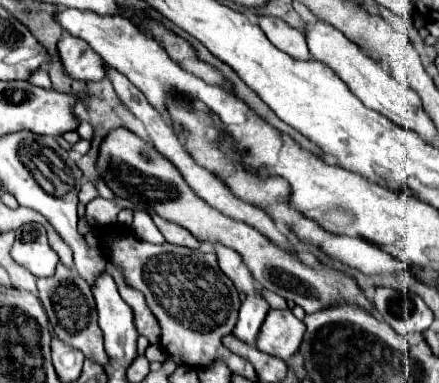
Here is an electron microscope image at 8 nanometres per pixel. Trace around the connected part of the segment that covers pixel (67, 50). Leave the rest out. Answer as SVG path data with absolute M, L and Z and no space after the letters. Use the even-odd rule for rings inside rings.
M64 33L58 41L58 55L68 77L74 81L102 81L104 79L104 61L96 55L90 45L70 33Z

